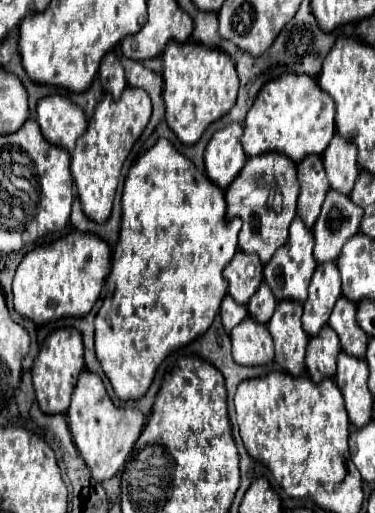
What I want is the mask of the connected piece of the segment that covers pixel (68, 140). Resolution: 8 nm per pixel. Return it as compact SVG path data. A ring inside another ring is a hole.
M47 96L37 104L37 122L47 142L73 150L77 138L85 132L85 112L63 96Z

